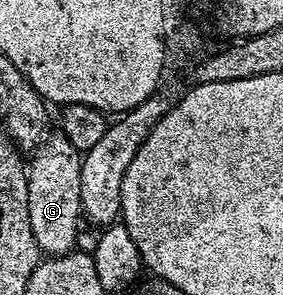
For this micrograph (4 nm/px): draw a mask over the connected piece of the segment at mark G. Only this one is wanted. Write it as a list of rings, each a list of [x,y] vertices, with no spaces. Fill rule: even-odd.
[[[61,131],[49,133],[33,151],[27,165],[28,214],[32,236],[36,236],[39,251],[46,256],[69,254],[78,238],[78,220],[82,218],[80,204],[81,153]]]

